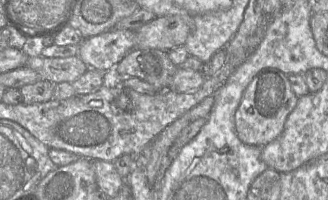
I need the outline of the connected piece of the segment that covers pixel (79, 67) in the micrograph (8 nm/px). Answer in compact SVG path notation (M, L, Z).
M42 55L30 56L26 66L36 71L41 80L47 80L55 84L61 82L73 83L89 69L77 55L55 58Z

